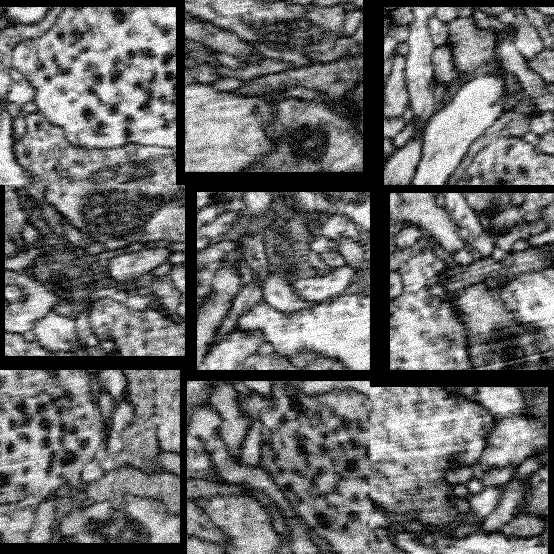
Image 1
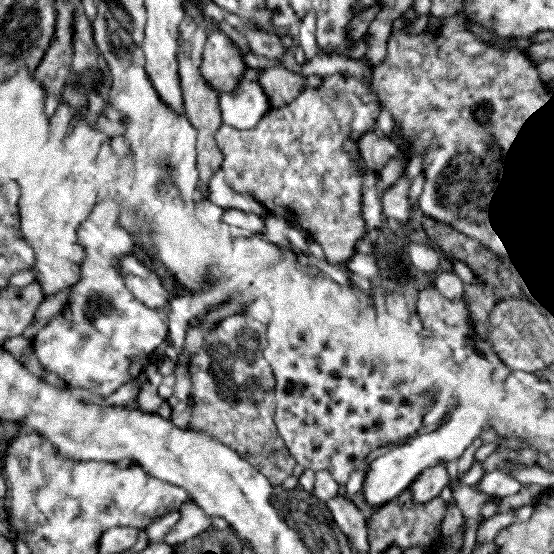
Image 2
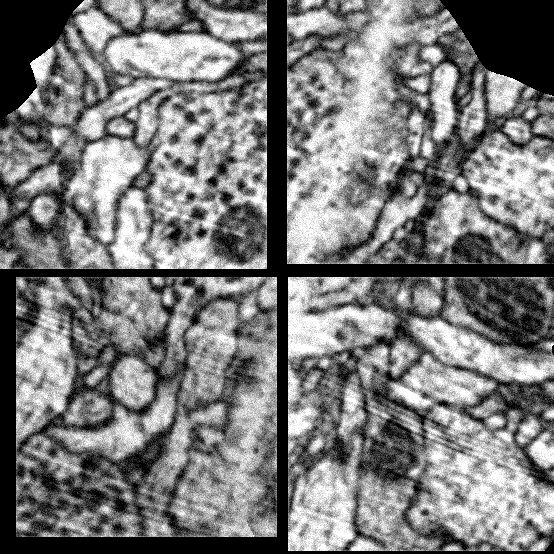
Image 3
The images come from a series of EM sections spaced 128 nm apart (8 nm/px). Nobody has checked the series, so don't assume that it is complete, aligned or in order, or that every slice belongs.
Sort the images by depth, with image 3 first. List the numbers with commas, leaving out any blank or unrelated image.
3, 1, 2

